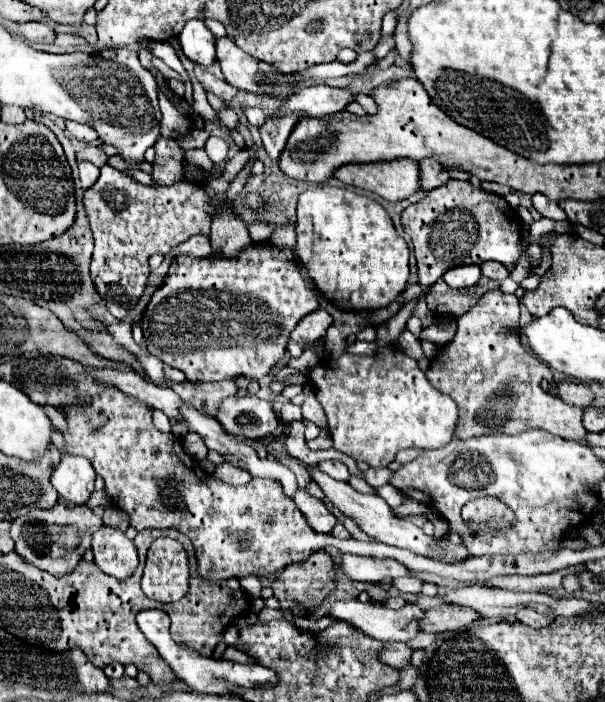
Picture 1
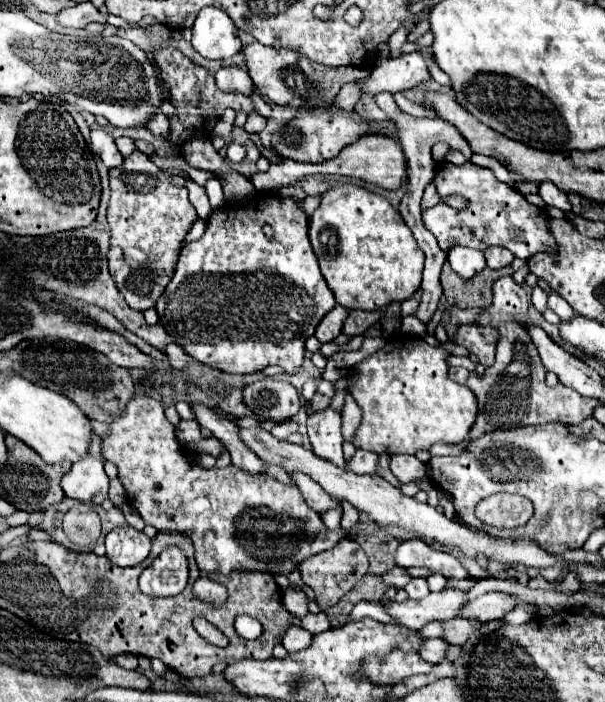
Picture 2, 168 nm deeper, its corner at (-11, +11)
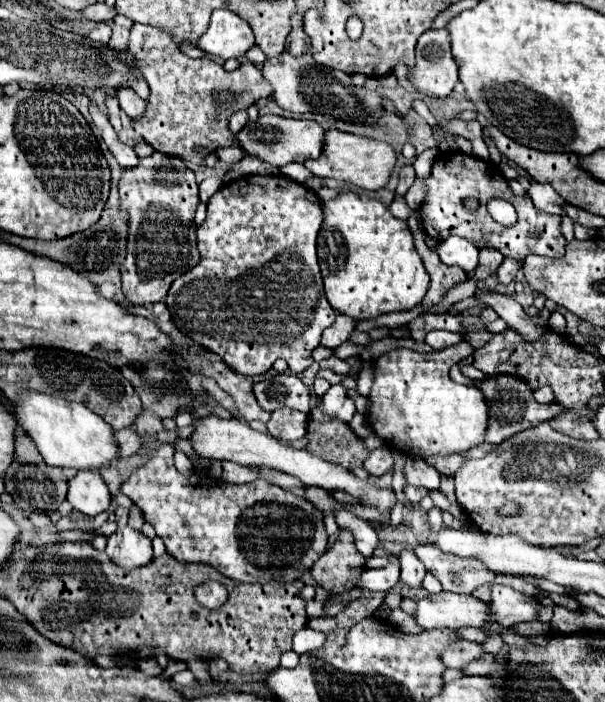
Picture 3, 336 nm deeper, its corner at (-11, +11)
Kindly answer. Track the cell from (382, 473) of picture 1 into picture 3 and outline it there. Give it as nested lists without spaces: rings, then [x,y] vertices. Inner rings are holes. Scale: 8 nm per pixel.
[[[409,457],[403,467],[403,475],[409,485],[417,485],[425,489],[439,489],[439,479],[441,479],[439,471],[427,465],[425,459],[421,457]]]

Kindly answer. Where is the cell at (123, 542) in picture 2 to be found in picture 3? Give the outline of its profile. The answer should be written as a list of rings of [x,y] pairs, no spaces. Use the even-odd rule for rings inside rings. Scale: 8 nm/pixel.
[[[129,525],[117,529],[113,535],[107,537],[105,553],[113,563],[121,565],[123,569],[135,569],[147,565],[153,559],[151,539],[145,537],[141,531],[131,529]]]

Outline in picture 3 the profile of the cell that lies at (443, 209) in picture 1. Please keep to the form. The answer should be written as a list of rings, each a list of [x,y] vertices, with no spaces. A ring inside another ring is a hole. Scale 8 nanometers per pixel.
[[[461,151],[443,153],[435,159],[431,175],[427,179],[427,197],[421,203],[421,223],[425,233],[437,241],[443,241],[451,235],[459,235],[469,239],[479,249],[493,247],[499,249],[507,259],[517,259],[517,261],[523,261],[529,253],[545,255],[551,259],[563,257],[565,243],[567,243],[559,229],[561,223],[559,215],[551,215],[551,213],[543,213],[541,209],[535,209],[533,201],[529,201],[527,195],[525,197],[513,195],[509,183],[505,181],[497,165],[475,159]],[[465,197],[475,197],[479,201],[479,209],[475,213],[469,213],[461,205]],[[491,199],[505,199],[515,207],[519,219],[513,227],[505,227],[493,221],[493,217],[487,211],[487,201]]]

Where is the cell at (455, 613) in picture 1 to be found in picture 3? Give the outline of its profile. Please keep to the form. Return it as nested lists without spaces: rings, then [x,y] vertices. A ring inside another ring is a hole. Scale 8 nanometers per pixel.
[[[505,585],[491,587],[491,601],[487,605],[491,609],[491,621],[503,627],[513,627],[523,621],[535,621],[539,611],[539,601],[535,597],[527,597]]]

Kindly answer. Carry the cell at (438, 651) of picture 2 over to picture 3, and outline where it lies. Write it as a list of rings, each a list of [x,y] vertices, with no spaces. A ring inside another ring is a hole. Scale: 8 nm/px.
[[[453,641],[445,651],[443,651],[443,665],[451,669],[461,669],[469,661],[477,659],[483,655],[483,649],[479,643],[473,641]]]

